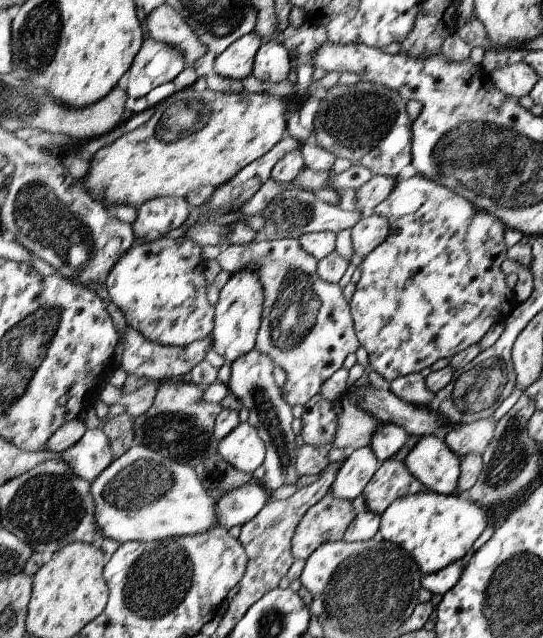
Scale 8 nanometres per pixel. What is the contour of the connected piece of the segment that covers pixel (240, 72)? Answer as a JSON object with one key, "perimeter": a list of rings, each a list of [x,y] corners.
{"perimeter":[[[255,33],[238,38],[233,41],[214,60],[213,70],[223,78],[230,78],[236,81],[243,80],[252,74],[255,66],[255,56],[264,44],[263,39]]]}

